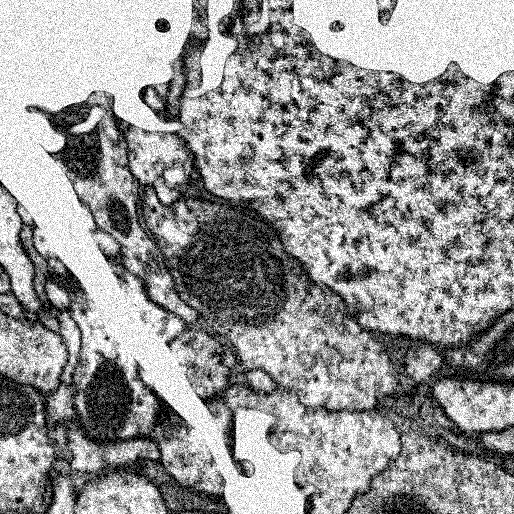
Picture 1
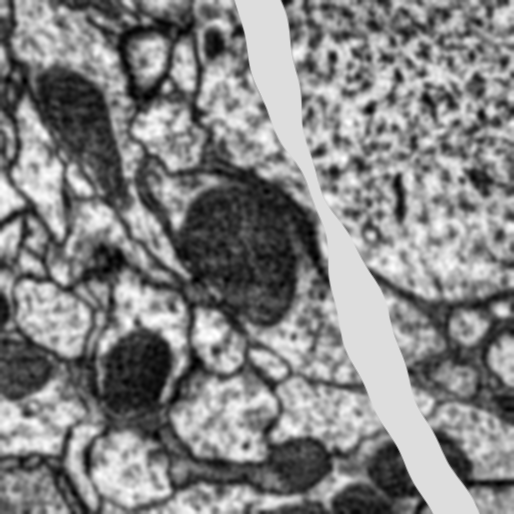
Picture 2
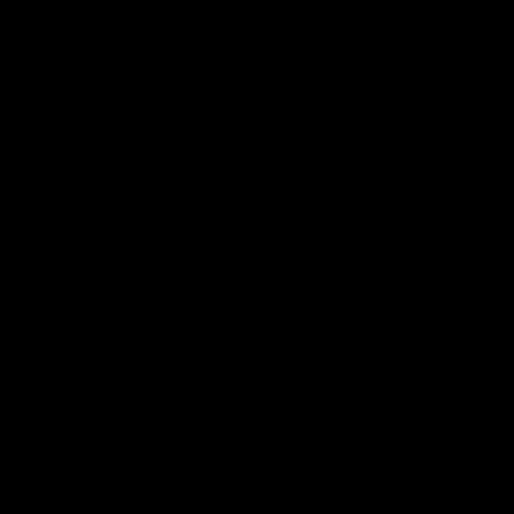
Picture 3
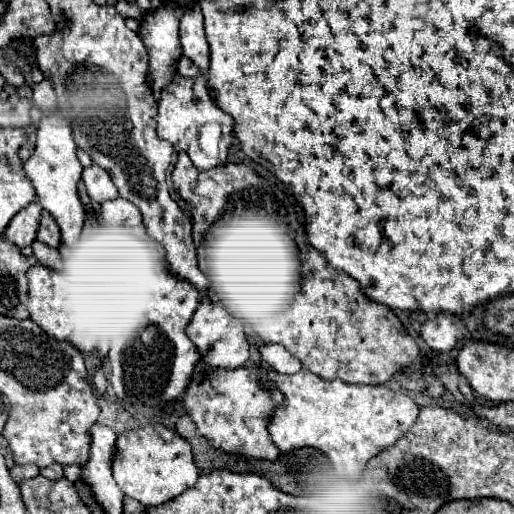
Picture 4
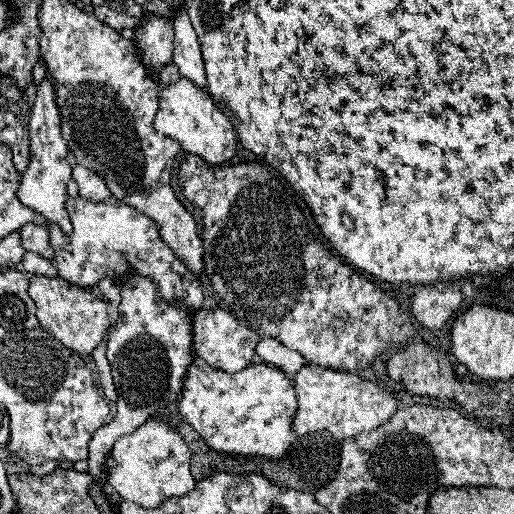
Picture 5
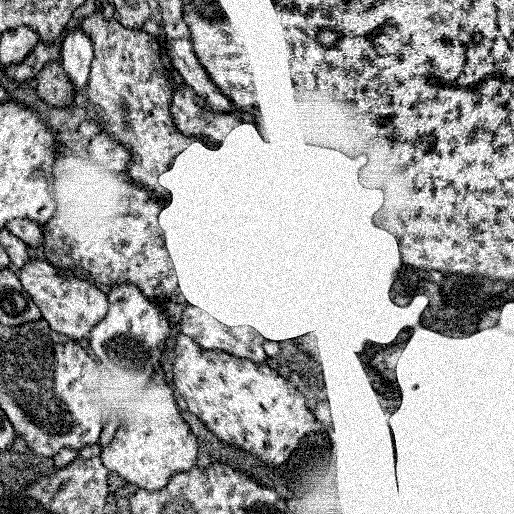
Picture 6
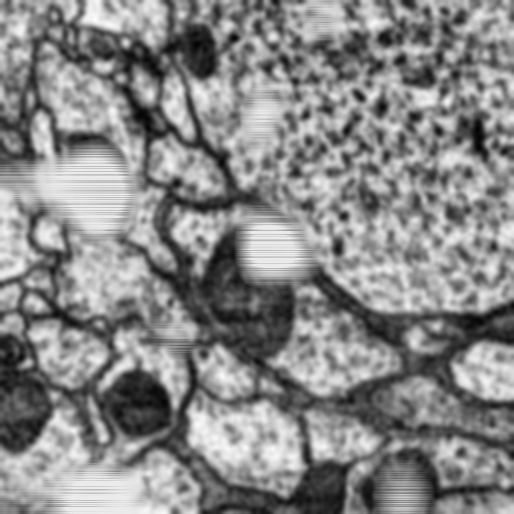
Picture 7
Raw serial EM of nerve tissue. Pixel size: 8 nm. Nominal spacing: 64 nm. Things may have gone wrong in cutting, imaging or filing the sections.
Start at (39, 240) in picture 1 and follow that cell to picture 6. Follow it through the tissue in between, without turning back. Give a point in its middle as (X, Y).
(107, 153)

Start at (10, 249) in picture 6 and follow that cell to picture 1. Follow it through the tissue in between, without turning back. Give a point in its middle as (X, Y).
(8, 304)

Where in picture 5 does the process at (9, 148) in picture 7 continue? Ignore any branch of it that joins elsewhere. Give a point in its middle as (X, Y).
(3, 84)

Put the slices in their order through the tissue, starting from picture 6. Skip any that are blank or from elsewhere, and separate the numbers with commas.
6, 7, 5, 2, 4, 1

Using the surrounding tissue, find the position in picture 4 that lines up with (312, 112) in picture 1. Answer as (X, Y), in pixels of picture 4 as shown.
(348, 80)

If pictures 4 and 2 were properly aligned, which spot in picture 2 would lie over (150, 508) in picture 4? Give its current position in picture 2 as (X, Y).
(128, 513)

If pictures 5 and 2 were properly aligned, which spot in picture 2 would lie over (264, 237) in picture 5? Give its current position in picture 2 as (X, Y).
(249, 244)

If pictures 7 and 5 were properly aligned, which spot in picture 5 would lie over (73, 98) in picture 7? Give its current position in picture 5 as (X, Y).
(86, 55)

